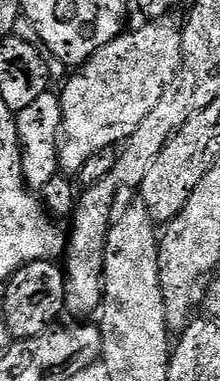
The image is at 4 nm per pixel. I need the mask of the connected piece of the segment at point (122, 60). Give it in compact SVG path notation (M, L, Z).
M158 20L155 21L153 24L146 25L150 26L142 26L139 28L139 30L132 31L133 29L131 29L129 32L123 32L116 41L114 41L112 44L108 44L104 48L100 48L100 52L96 52L94 55L92 55L92 57L89 58L87 62L83 64L83 66L77 67L76 72L71 73L69 77L65 79L64 85L66 85L66 87L64 87L63 90L60 90L60 101L62 103L62 132L60 135L60 141L58 143L58 165L63 171L65 171L67 175L78 176L81 172L81 169L84 168L84 164L87 164L88 160L91 160L92 156L96 156L104 149L117 147L119 144L125 143L126 139L132 136L132 132L136 132L136 128L140 128L140 123L142 123L142 121L144 120L144 116L148 116L148 112L152 112L152 108L156 108L157 102L160 101L160 96L164 96L165 90L168 89L168 84L172 84L172 80L176 80L176 76L179 74L179 69L182 67L183 60L183 40L181 25L179 23L173 25L172 23L170 23L170 20Z

